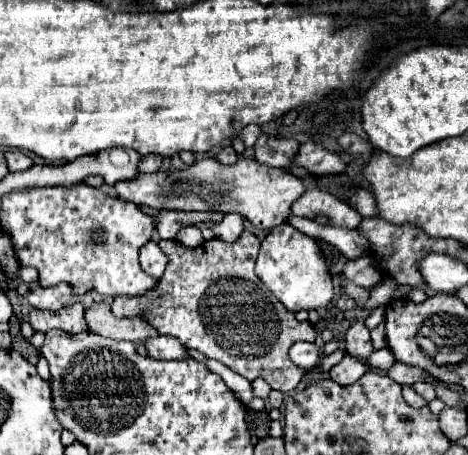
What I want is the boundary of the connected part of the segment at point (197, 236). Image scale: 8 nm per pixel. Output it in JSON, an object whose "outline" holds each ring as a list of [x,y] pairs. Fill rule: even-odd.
{"outline":[[[196,225],[182,227],[182,229],[178,231],[178,235],[176,235],[176,241],[178,241],[180,245],[184,245],[184,247],[190,247],[190,249],[194,249],[194,247],[198,247],[198,245],[202,245],[202,243],[204,243],[202,229],[198,229]]]}

